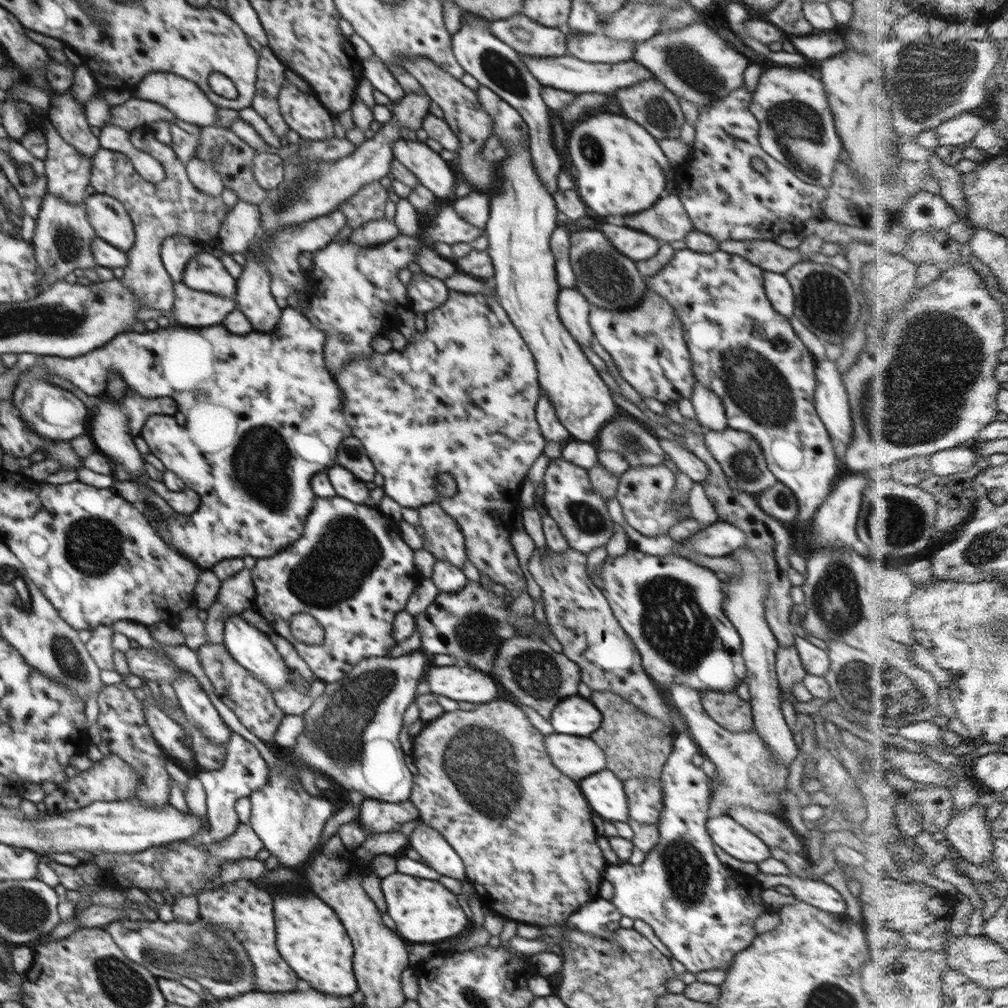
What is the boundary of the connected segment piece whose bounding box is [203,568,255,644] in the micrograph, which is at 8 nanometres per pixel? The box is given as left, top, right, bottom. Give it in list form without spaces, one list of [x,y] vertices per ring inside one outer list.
[[[242,569],[230,579],[221,582],[221,588],[214,604],[207,610],[208,617],[203,622],[208,644],[223,642],[224,621],[231,614],[241,613],[254,602],[255,587],[250,569]]]

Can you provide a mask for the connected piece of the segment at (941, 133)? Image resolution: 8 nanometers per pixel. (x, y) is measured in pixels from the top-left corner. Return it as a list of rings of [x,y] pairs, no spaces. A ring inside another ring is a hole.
[[[969,111],[962,116],[944,122],[937,130],[938,139],[942,145],[959,145],[970,142],[978,136],[978,132],[987,126],[986,116]]]

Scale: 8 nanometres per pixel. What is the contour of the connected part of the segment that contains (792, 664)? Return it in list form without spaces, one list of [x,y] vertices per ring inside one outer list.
[[[779,646],[776,651],[775,672],[779,687],[785,688],[788,692],[793,684],[800,682],[806,676],[799,652],[795,646]]]

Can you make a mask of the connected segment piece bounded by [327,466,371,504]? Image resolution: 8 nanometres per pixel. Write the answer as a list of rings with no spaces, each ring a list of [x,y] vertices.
[[[336,466],[336,468],[329,468],[327,473],[334,490],[336,490],[336,495],[348,498],[350,502],[358,502],[358,504],[369,503],[371,490],[366,487],[364,481],[356,478],[352,472],[342,468],[342,466]]]

